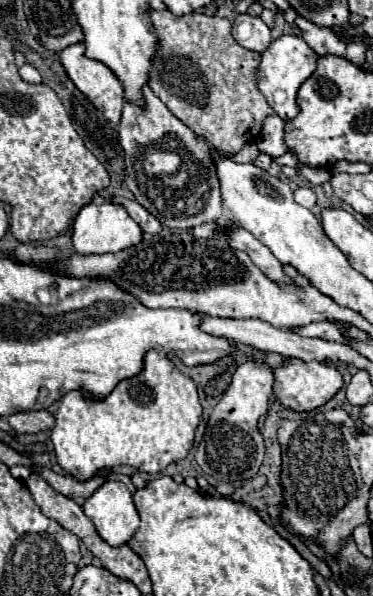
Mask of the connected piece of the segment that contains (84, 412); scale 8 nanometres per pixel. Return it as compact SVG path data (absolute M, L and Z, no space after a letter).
M149 350L145 354L143 372L119 382L117 388L107 398L93 400L81 390L65 394L55 414L55 428L51 430L51 440L55 440L53 448L59 466L75 480L89 480L99 470L109 470L113 466L131 466L139 472L159 474L171 462L183 460L187 456L187 452L193 446L199 420L201 420L201 404L193 380L183 376L167 356Z

